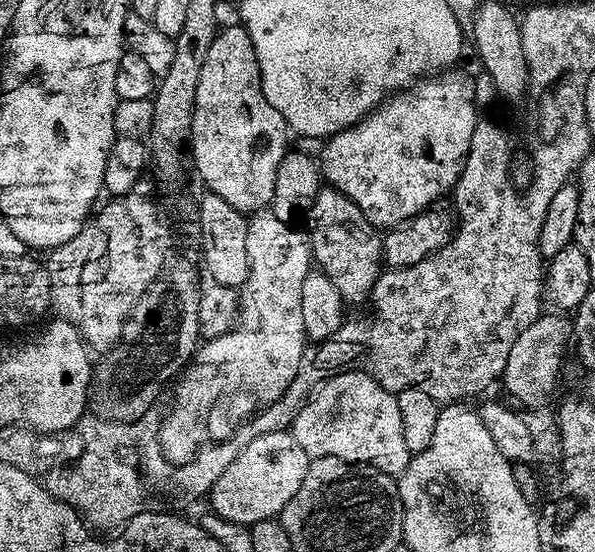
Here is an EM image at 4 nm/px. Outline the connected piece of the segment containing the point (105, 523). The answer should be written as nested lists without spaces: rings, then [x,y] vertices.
[[[153,408],[140,418],[116,422],[96,422],[92,412],[86,412],[78,426],[84,438],[82,456],[77,462],[54,468],[46,475],[50,493],[63,502],[72,502],[74,498],[74,505],[81,512],[92,509],[96,514],[87,515],[86,522],[97,531],[123,528],[128,525],[129,516],[138,514],[184,512],[199,498],[207,499],[218,476],[240,455],[240,446],[246,448],[250,443],[244,442],[244,434],[240,434],[240,442],[220,440],[197,450],[196,457],[185,466],[174,466],[164,458],[160,443],[162,414],[158,411]]]

